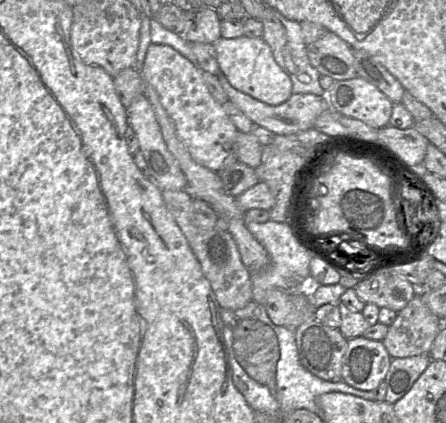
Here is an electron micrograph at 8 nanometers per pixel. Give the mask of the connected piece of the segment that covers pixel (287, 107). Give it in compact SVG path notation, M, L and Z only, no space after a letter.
M222 73L217 76L229 100L239 110L241 110L254 124L266 128L277 135L290 135L313 128L317 117L330 108L327 96L318 96L311 93L292 94L284 103L271 106L235 89Z

